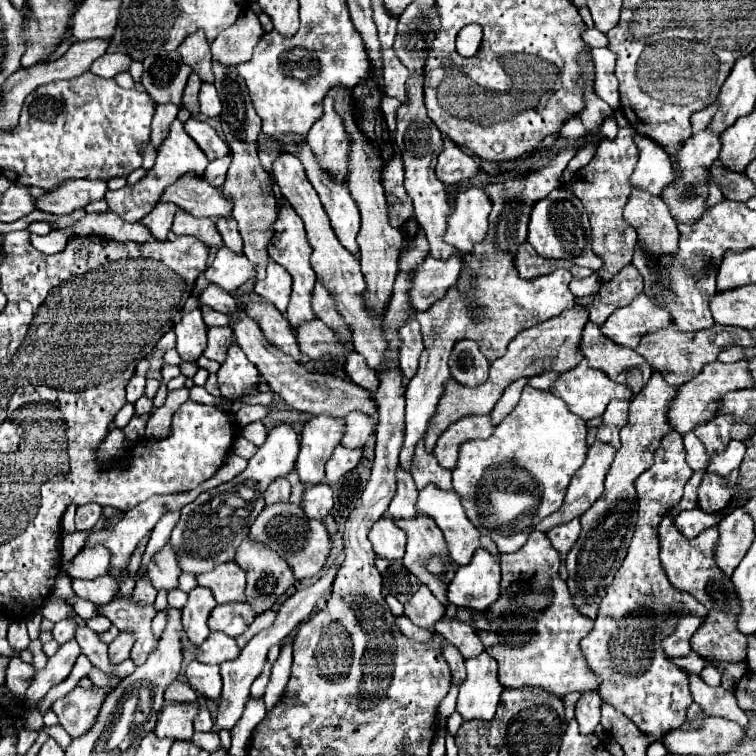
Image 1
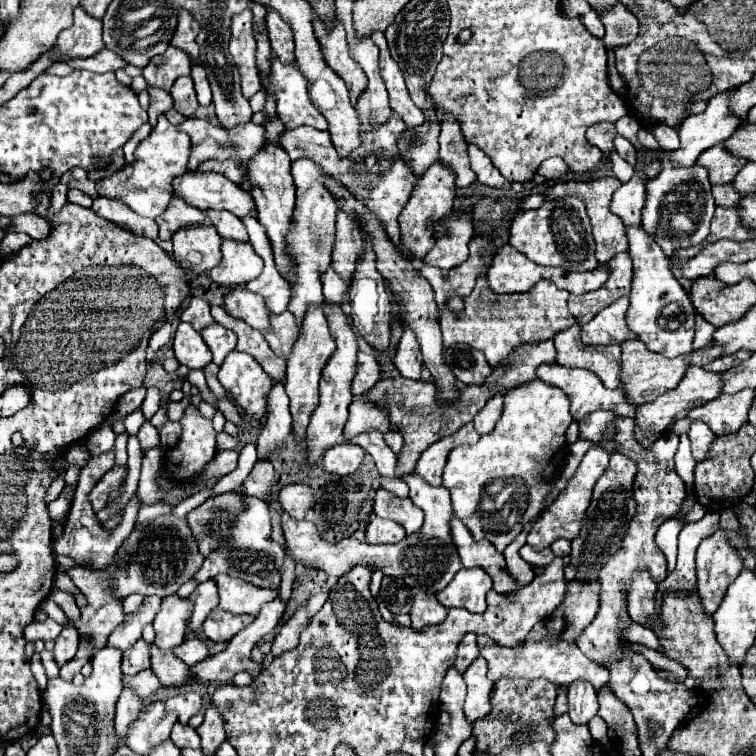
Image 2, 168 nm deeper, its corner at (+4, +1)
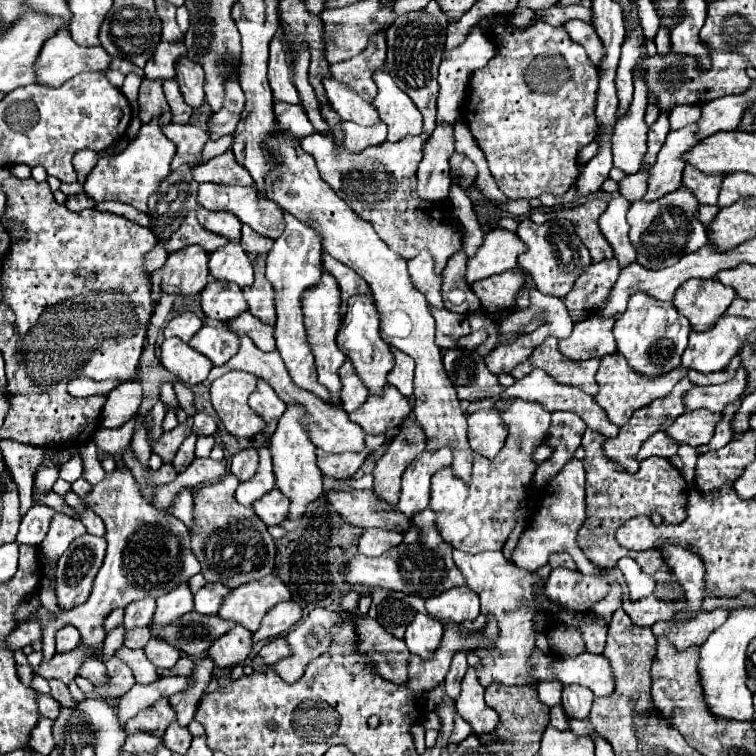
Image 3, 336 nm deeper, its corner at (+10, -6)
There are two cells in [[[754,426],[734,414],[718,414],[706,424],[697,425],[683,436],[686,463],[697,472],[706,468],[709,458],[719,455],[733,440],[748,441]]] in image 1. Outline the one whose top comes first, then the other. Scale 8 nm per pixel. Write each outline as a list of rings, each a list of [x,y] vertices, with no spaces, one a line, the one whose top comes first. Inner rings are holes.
[[[718,414],[715,419],[697,425],[693,430],[704,445],[708,458],[723,452],[730,441],[748,441],[755,432],[753,425],[745,423],[734,414]]]
[[[694,430],[685,433],[683,436],[683,444],[686,451],[686,463],[697,472],[706,468],[709,458],[706,449]]]

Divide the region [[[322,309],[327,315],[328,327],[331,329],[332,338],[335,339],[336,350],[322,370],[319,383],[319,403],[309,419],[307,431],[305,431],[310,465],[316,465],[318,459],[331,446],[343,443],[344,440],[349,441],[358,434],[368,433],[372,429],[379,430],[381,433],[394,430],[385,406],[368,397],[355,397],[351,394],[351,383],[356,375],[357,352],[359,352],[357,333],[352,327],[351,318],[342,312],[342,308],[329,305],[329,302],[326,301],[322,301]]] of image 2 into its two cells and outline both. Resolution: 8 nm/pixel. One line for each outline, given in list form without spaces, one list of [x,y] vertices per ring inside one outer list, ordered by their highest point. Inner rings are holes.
[[[322,301],[322,309],[327,315],[328,327],[331,329],[332,338],[335,339],[336,350],[322,370],[319,383],[319,403],[309,419],[307,431],[305,431],[310,465],[316,465],[318,459],[328,448],[344,441],[343,430],[348,421],[350,403],[355,399],[355,396],[351,394],[351,383],[356,375],[357,352],[359,352],[357,333],[352,327],[351,318],[342,312],[342,308],[329,305],[329,302],[326,301]]]
[[[355,397],[350,403],[348,421],[346,421],[343,430],[343,439],[349,441],[350,438],[368,433],[372,429],[379,430],[381,433],[394,430],[390,423],[388,409],[368,397]]]

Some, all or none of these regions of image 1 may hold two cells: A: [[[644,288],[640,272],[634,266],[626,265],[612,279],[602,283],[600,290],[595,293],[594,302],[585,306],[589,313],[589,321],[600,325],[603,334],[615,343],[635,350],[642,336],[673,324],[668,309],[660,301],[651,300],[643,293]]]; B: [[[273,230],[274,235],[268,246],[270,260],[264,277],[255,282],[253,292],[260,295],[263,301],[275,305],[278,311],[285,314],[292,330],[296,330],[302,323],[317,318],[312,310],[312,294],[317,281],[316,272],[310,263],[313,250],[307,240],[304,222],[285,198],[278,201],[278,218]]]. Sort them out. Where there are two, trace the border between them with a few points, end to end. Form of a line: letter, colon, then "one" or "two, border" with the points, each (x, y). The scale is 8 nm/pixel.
A: two, border (642, 292), (628, 304), (616, 308), (602, 325)
B: two, border (270, 259), (277, 262), (291, 277), (292, 288), (287, 307), (284, 311), (285, 313)

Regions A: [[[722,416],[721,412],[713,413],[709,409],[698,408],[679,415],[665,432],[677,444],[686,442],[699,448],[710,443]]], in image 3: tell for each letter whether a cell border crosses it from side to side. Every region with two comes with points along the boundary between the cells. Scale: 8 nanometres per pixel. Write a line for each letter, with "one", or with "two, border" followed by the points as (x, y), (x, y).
A: one

